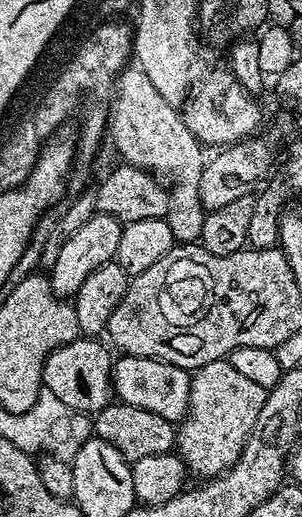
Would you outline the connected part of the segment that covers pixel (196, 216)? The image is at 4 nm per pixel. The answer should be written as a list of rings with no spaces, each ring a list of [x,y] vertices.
[[[127,66],[117,77],[114,101],[110,108],[108,140],[114,143],[121,159],[134,168],[153,172],[167,185],[170,193],[170,210],[164,219],[172,226],[175,241],[194,242],[201,237],[207,209],[200,202],[200,174],[204,163],[203,145],[184,126],[182,113],[168,106],[160,90],[152,86],[148,74],[137,66]]]

